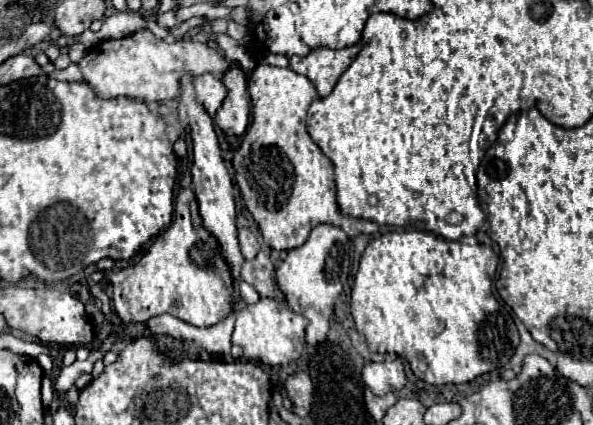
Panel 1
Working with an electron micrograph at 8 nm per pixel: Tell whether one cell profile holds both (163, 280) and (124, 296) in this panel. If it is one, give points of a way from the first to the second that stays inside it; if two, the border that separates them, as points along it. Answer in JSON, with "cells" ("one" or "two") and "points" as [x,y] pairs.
{"cells":"one","points":[[135,281],[132,295]]}

